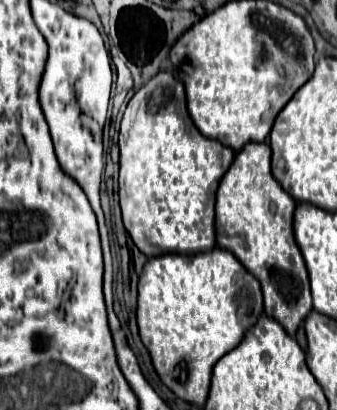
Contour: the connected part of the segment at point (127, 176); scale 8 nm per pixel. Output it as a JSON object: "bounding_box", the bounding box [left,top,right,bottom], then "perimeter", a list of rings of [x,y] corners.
{"bounding_box":[120,71,234,255],"perimeter":[[[160,71],[130,99],[120,127],[120,207],[126,231],[146,255],[202,253],[216,247],[216,191],[234,151],[204,137],[186,107],[184,83]]]}

